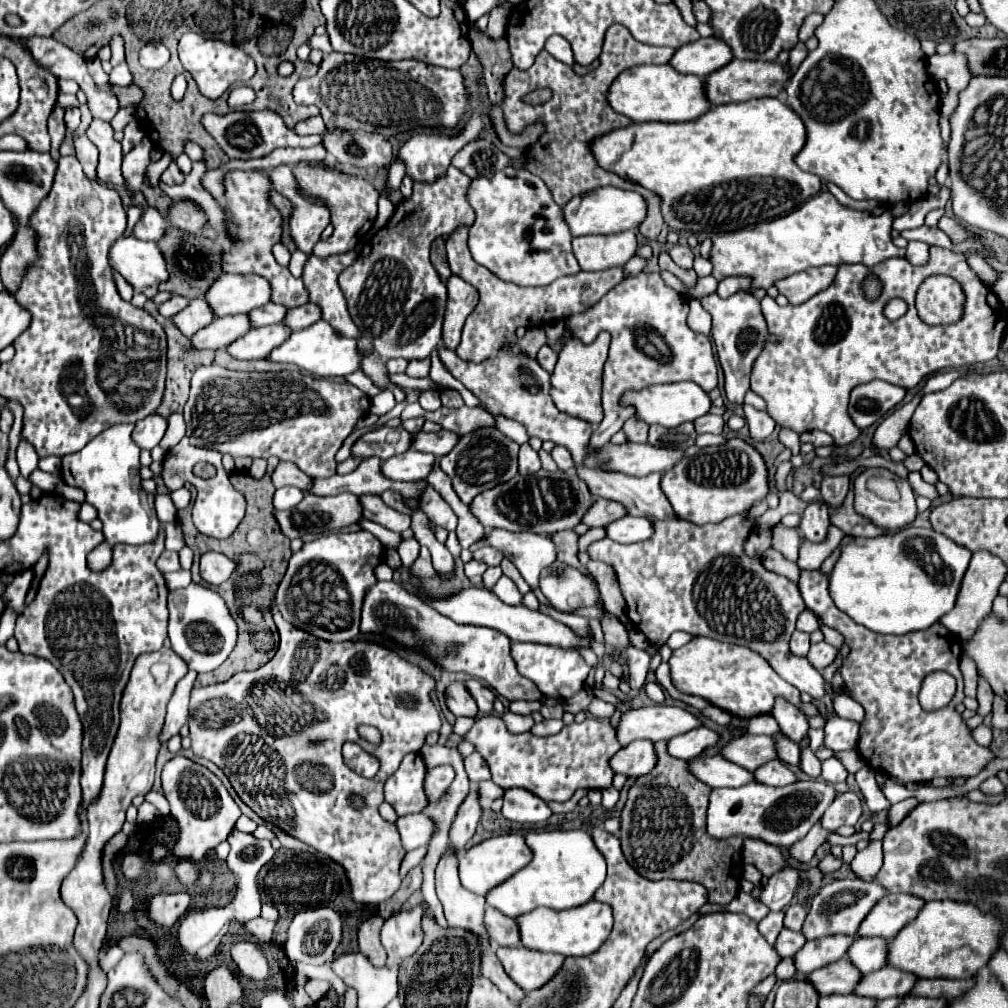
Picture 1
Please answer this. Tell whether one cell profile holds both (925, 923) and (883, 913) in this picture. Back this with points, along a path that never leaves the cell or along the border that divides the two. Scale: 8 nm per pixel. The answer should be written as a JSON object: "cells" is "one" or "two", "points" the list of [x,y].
{"cells":"two","points":[[889,941],[919,916],[926,902]]}

